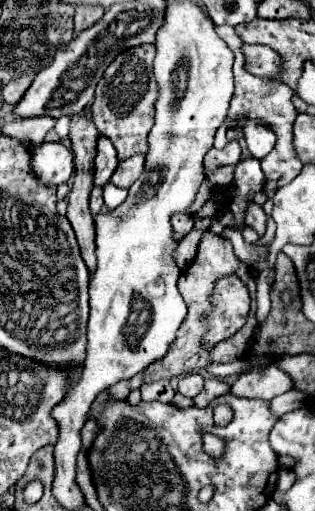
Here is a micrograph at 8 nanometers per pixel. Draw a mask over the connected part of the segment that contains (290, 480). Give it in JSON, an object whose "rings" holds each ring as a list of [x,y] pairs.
{"rings":[[[281,469],[279,471],[279,479],[277,479],[276,488],[288,489],[294,484],[296,475],[292,470]]]}

